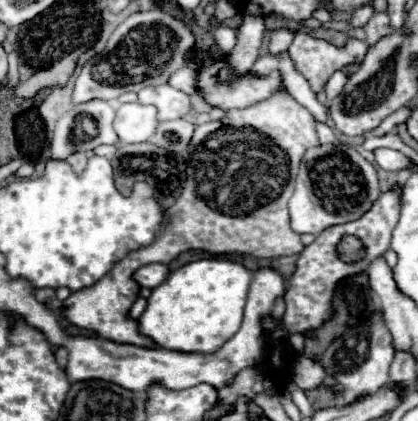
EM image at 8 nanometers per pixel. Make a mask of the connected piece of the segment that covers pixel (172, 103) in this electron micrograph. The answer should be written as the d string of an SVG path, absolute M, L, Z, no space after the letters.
M162 84L162 86L148 86L144 90L138 92L138 102L140 104L152 104L158 110L158 120L166 122L166 120L178 120L182 116L186 116L192 106L190 106L190 98L172 88L170 84Z

